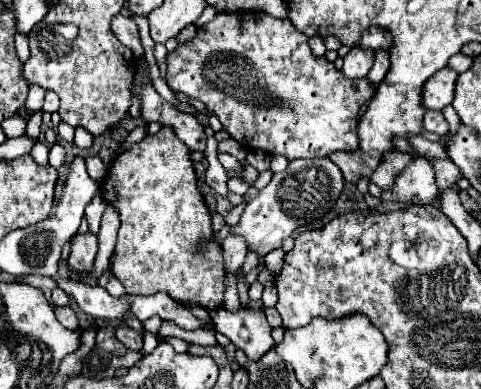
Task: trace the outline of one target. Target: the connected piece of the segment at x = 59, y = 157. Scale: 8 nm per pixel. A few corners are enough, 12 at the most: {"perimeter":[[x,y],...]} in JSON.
{"perimeter":[[57,142],[49,152],[49,166],[65,162],[65,148]]}

